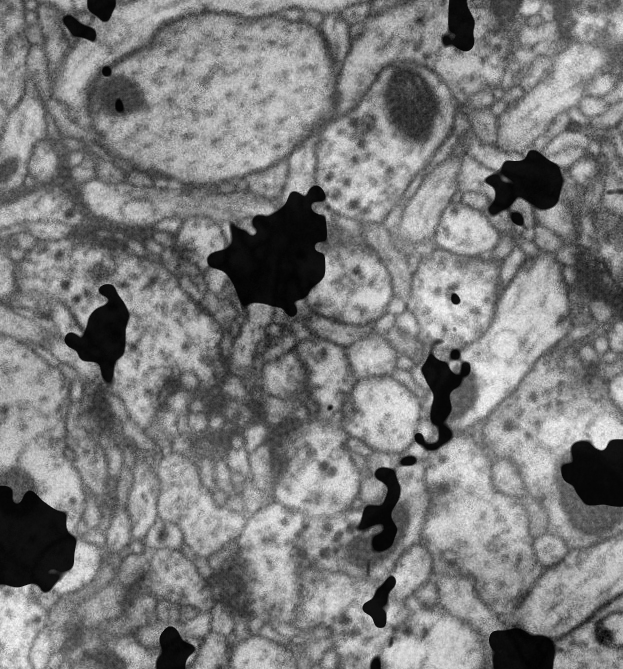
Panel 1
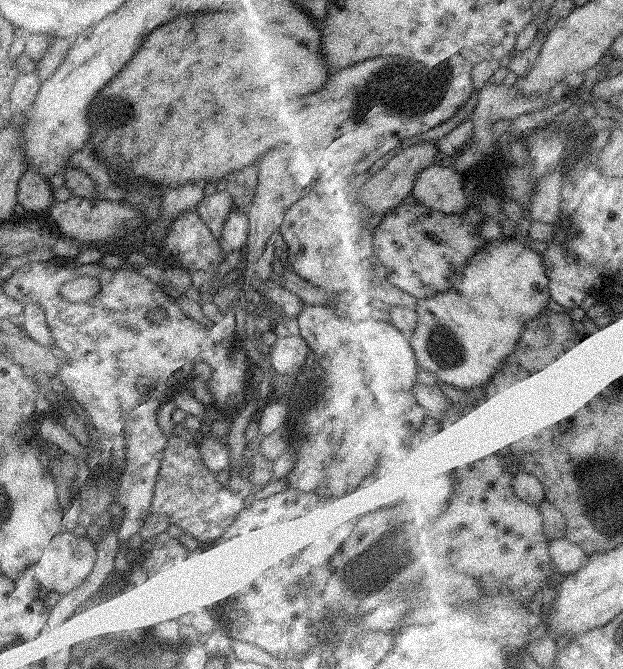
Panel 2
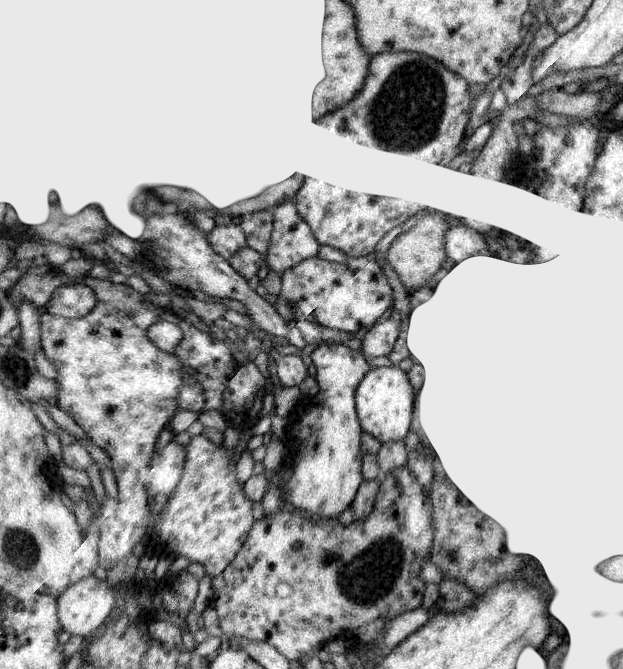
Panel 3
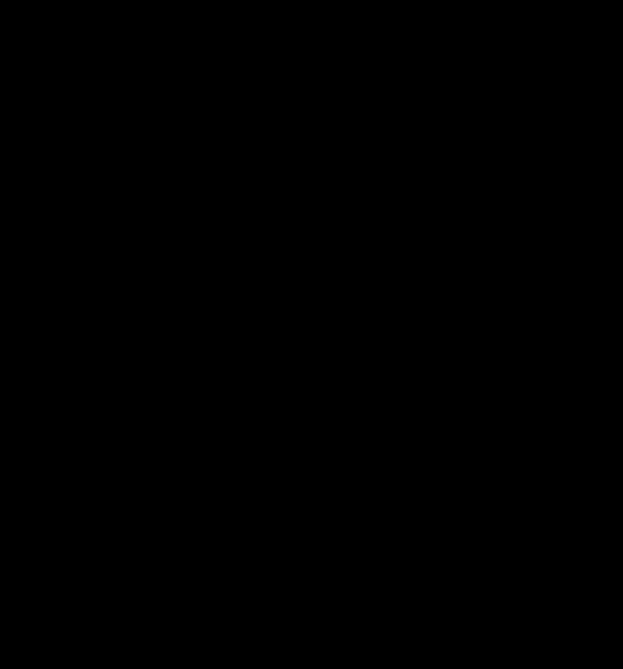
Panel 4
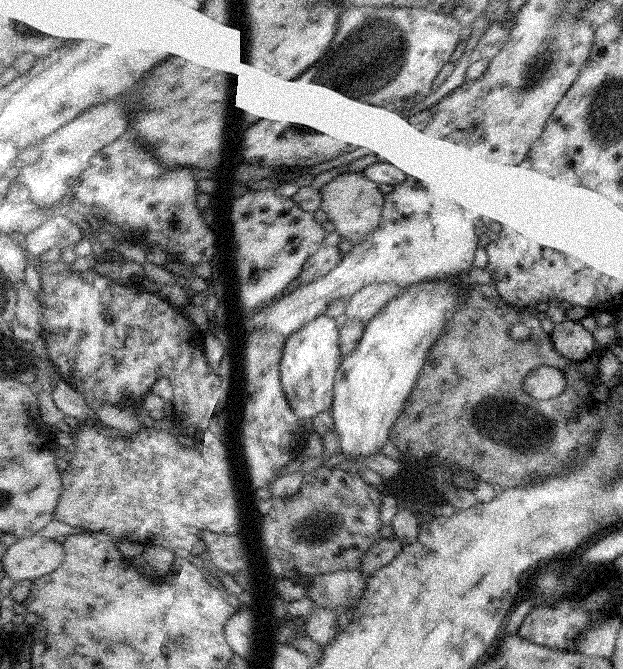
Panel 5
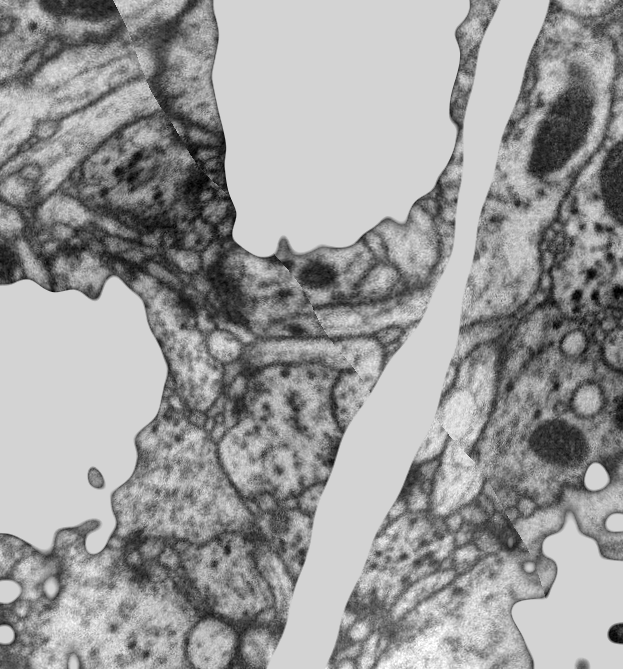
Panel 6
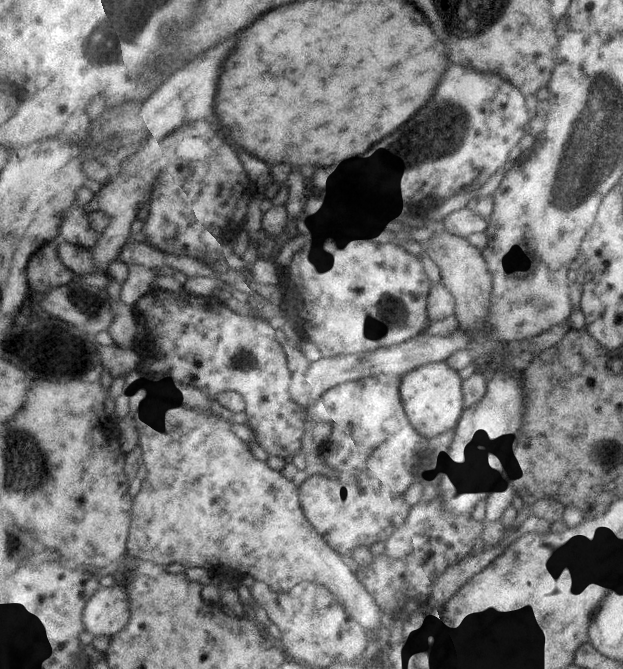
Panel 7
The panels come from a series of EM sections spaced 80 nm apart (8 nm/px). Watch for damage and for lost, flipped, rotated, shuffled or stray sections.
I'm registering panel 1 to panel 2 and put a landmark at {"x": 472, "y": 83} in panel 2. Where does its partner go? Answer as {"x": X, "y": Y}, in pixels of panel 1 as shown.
{"x": 465, "y": 119}

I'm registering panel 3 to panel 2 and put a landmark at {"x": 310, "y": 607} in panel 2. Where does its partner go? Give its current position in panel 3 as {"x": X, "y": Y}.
{"x": 305, "y": 603}

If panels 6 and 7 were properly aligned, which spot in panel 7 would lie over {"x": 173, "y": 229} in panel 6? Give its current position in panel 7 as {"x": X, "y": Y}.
{"x": 243, "y": 242}

